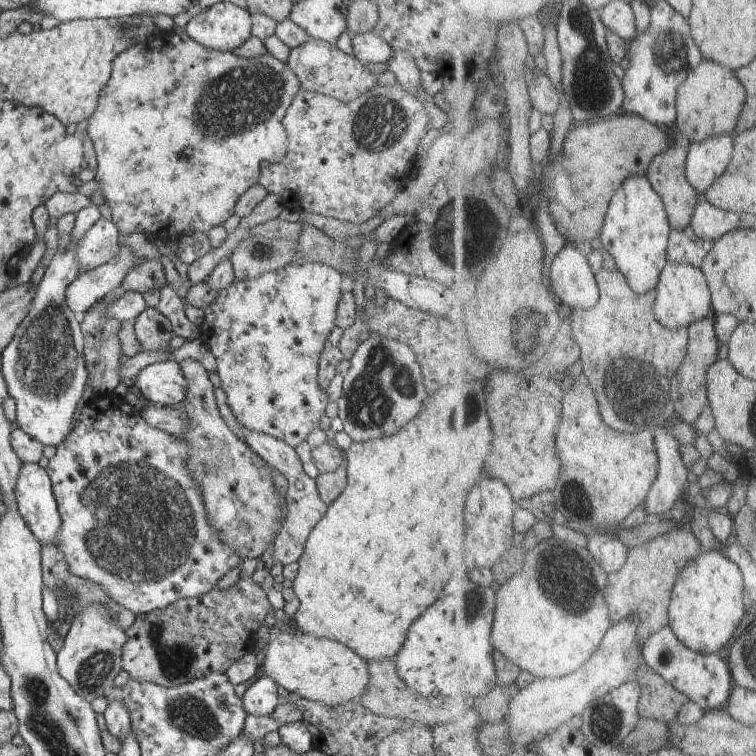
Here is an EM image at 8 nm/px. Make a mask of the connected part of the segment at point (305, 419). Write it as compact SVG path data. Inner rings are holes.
M312 261L300 266L288 264L248 280L235 279L228 288L217 291L216 300L204 310L203 339L217 360L221 388L241 427L273 436L292 448L320 428L320 418L330 400L317 379L319 360L336 326L336 310L343 292L341 282L342 276L331 261Z

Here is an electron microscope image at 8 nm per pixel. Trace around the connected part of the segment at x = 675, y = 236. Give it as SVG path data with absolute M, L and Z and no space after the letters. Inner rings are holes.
M693 226L686 230L675 229L671 236L669 257L671 262L702 267L710 252L716 248L716 244L717 240L700 238Z

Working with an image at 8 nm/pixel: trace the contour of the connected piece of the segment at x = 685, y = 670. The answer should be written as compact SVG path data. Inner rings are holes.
M671 624L646 642L645 653L646 661L654 670L707 710L716 710L723 706L726 708L731 702L732 693L739 686L729 660L724 660L720 653L706 654L690 648L678 638Z

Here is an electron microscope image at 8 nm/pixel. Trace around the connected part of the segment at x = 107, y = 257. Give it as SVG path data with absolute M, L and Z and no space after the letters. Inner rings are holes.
M100 217L94 226L82 236L76 249L76 260L80 273L114 261L120 256L120 234L116 225Z

